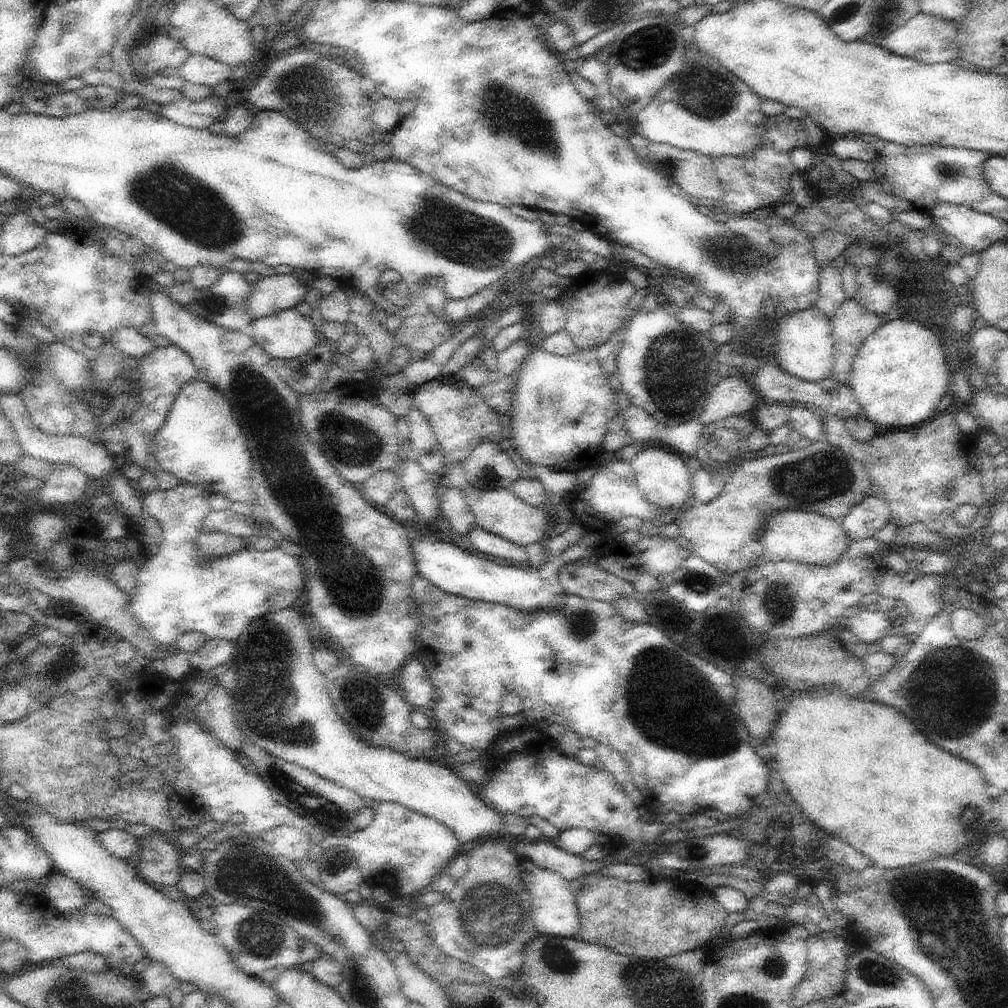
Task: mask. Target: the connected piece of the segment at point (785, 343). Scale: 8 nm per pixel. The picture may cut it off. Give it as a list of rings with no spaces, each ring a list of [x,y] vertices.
[[[807,308],[805,312],[795,312],[779,320],[777,330],[777,364],[791,376],[805,382],[821,382],[833,374],[835,364],[835,340],[831,320],[817,308]]]

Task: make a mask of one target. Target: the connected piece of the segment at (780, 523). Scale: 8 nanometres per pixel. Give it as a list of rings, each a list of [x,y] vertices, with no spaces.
[[[785,510],[785,512],[777,512],[775,516],[767,520],[761,542],[763,542],[763,554],[753,566],[765,564],[765,562],[775,562],[775,564],[793,562],[793,564],[803,564],[803,566],[831,568],[845,554],[849,546],[849,536],[843,530],[839,520],[831,520],[827,516],[813,514],[813,512]]]

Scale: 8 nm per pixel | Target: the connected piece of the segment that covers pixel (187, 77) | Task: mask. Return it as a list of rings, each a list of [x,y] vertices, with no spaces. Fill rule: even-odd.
[[[191,54],[183,66],[179,68],[181,78],[189,84],[205,84],[215,88],[221,82],[227,82],[233,74],[233,68],[215,60],[215,58],[207,58],[201,54]]]

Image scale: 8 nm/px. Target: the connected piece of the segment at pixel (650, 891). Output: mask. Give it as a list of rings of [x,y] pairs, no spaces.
[[[649,874],[647,880],[633,884],[625,882],[621,878],[613,876],[593,876],[591,882],[583,884],[579,896],[577,896],[577,908],[581,916],[581,930],[579,930],[579,940],[589,942],[589,944],[599,944],[607,946],[609,950],[623,954],[623,956],[633,956],[641,960],[663,960],[669,956],[679,956],[683,952],[691,952],[695,948],[709,948],[711,940],[719,940],[721,936],[727,934],[727,928],[735,918],[713,900],[713,892],[707,890],[701,884],[695,884],[691,880],[683,878],[671,878],[671,876],[655,876]]]

